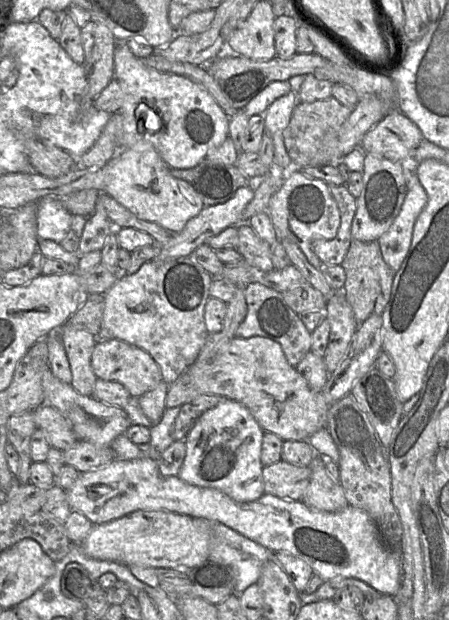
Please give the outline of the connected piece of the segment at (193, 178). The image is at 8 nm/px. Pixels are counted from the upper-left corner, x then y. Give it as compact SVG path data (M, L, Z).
M204 159L190 169L170 169L177 179L188 182L199 194L204 207L223 204L241 188L251 185L236 165L219 165Z

